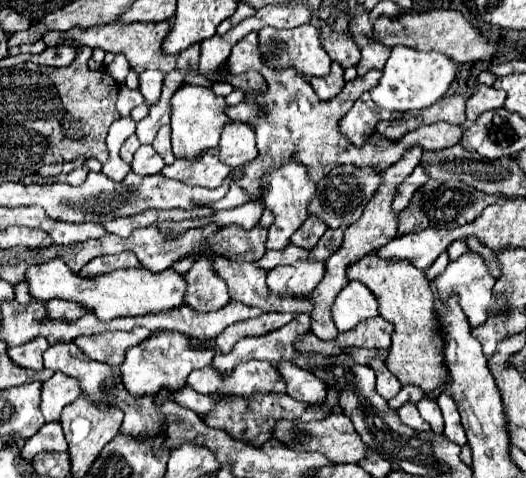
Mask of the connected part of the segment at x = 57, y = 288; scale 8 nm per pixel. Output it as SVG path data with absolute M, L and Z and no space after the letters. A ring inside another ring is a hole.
M53 258L41 266L31 266L27 270L27 282L29 282L29 292L33 298L41 302L47 302L51 298L73 300L89 308L93 314L97 314L99 320L169 312L171 308L183 306L183 294L187 292L185 276L179 276L173 268L159 274L147 272L147 268L113 270L109 274L101 274L89 280L71 272L61 258Z

